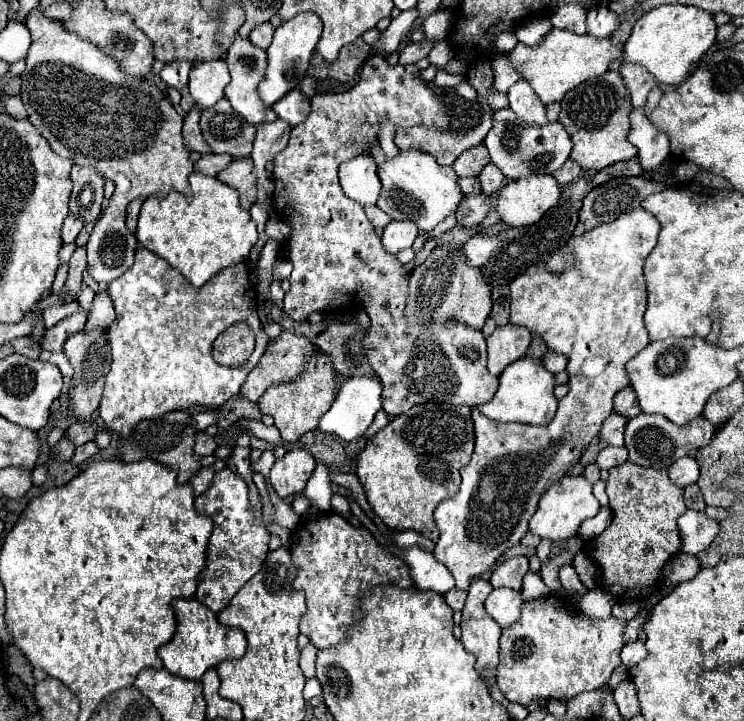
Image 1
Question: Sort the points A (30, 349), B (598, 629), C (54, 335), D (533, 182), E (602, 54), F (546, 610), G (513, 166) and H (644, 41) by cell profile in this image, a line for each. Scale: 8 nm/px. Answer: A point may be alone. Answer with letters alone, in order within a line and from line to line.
A
B F
C
D
E
G
H

